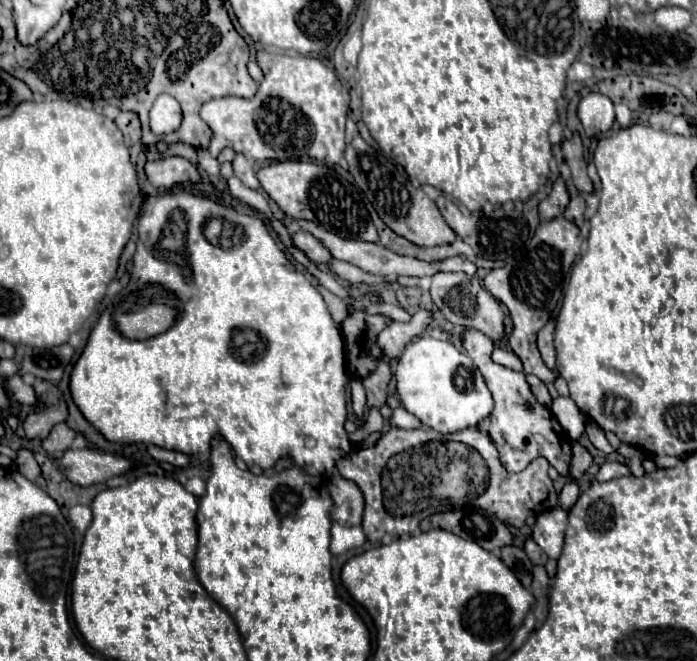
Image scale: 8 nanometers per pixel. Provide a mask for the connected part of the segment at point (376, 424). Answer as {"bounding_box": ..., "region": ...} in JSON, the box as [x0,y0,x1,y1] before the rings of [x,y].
{"bounding_box":[350,409,382,443],"region":[[[370,409],[366,421],[354,433],[350,433],[350,441],[362,443],[370,433],[376,433],[376,431],[382,431],[382,415],[378,409]]]}

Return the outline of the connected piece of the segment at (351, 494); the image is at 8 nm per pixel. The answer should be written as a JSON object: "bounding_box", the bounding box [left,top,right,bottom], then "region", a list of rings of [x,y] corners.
{"bounding_box":[328,473,364,527],"region":[[[334,473],[330,477],[328,489],[330,489],[330,497],[334,501],[330,517],[344,527],[360,525],[362,513],[364,513],[364,497],[362,497],[358,485],[340,477],[338,473]]]}

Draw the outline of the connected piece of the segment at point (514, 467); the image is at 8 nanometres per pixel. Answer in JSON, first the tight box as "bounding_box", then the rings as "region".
{"bounding_box":[464,329,572,475],"region":[[[470,329],[464,337],[464,349],[466,353],[474,359],[476,367],[480,369],[480,373],[484,375],[484,381],[490,389],[490,393],[494,395],[494,409],[490,413],[488,419],[482,421],[482,429],[488,431],[488,435],[492,437],[498,453],[500,453],[500,461],[508,471],[520,471],[524,469],[532,459],[536,457],[546,457],[548,463],[552,467],[556,467],[556,471],[560,475],[568,475],[568,463],[572,457],[570,451],[570,437],[566,435],[566,431],[560,427],[560,423],[556,421],[556,417],[550,413],[550,409],[546,409],[544,405],[540,405],[534,395],[530,393],[530,387],[524,379],[522,373],[508,369],[504,365],[498,365],[490,359],[492,347],[494,343],[482,335],[480,331]]]}

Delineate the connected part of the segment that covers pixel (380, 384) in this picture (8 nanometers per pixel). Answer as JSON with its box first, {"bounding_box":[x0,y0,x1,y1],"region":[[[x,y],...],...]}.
{"bounding_box":[364,361,392,405],"region":[[[378,361],[378,369],[364,379],[364,387],[366,387],[366,397],[368,397],[368,405],[380,405],[384,399],[386,403],[386,389],[390,383],[392,375],[390,375],[390,367],[384,361]]]}

